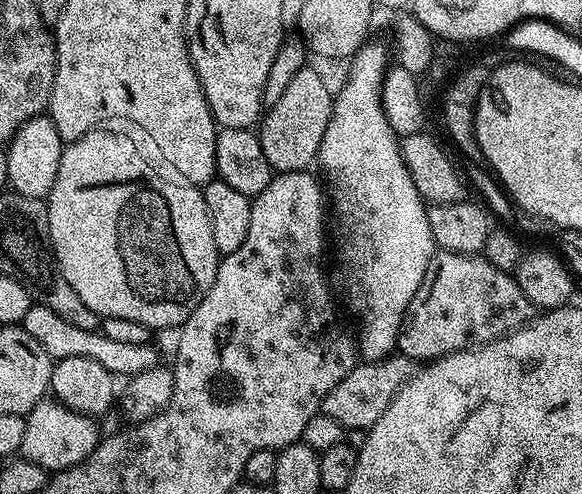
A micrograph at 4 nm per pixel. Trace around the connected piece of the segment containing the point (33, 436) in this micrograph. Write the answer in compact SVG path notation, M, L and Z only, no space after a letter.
M45 398L31 412L26 415L25 438L21 442L19 456L29 462L37 462L49 474L60 472L69 466L77 466L101 442L99 428L94 419L90 416L82 416L80 412L75 412L59 403L54 398Z

